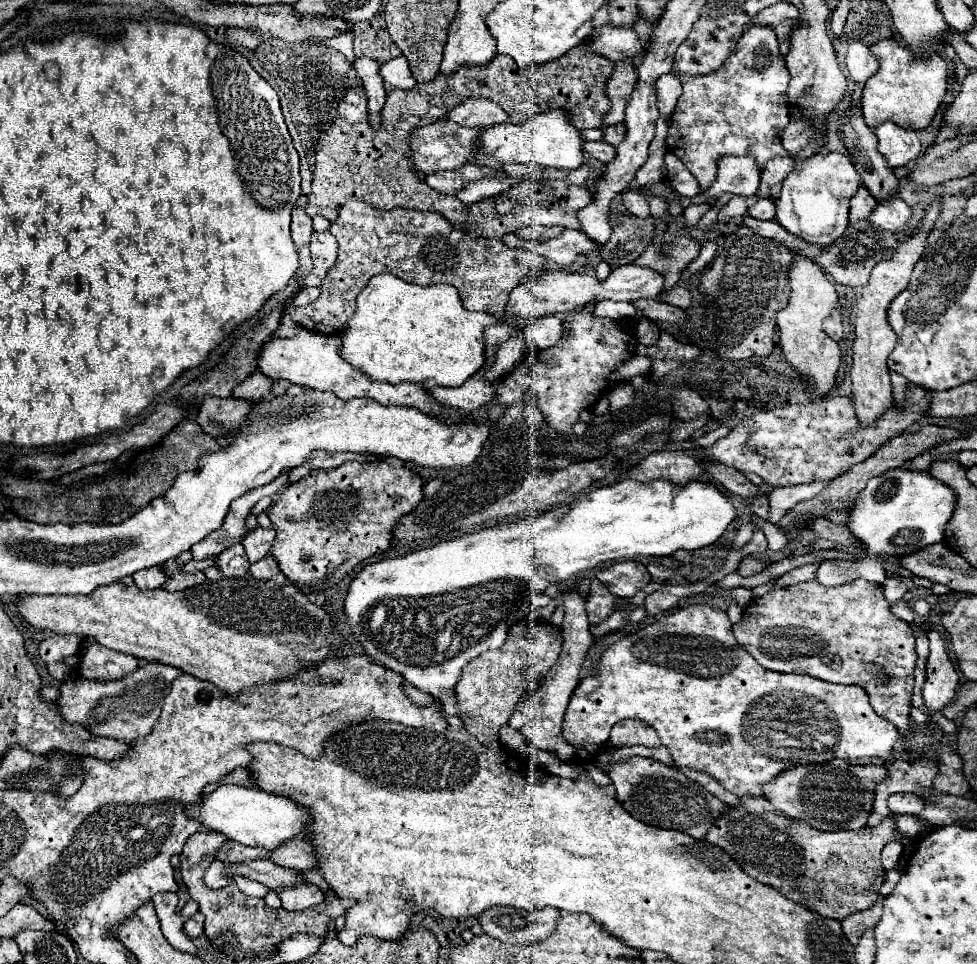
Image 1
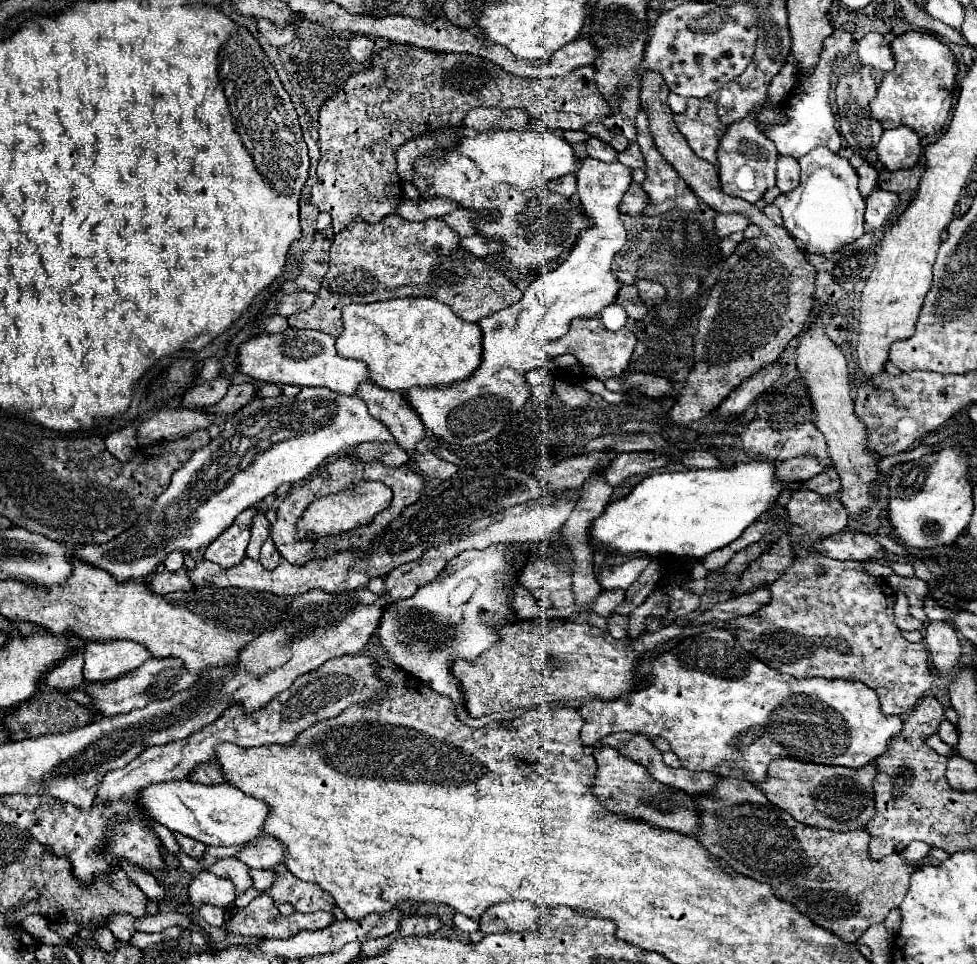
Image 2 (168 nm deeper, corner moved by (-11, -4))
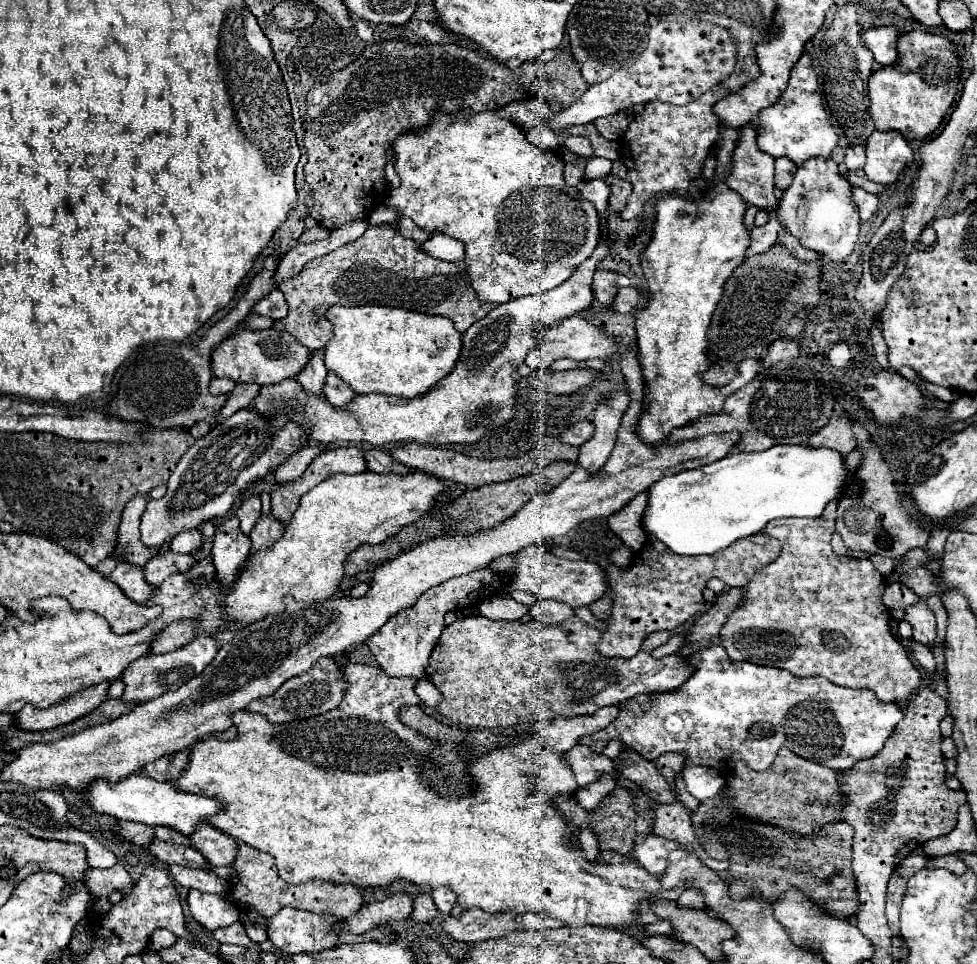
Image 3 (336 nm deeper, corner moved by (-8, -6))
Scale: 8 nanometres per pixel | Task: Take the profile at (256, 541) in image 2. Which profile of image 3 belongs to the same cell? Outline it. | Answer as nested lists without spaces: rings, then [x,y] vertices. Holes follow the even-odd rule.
[[[258,494],[244,498],[242,504],[236,508],[236,516],[240,520],[240,528],[244,534],[250,534],[252,526],[256,524],[256,518],[260,518],[260,512],[262,512],[262,506],[260,506]]]

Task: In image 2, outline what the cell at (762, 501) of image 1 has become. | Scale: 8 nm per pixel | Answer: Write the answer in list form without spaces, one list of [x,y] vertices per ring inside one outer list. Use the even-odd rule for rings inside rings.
[[[799,456],[799,458],[791,458],[787,462],[781,462],[775,470],[775,476],[779,480],[795,480],[795,482],[803,482],[809,480],[811,476],[825,472],[827,468],[823,468],[819,462],[815,462],[813,456]]]

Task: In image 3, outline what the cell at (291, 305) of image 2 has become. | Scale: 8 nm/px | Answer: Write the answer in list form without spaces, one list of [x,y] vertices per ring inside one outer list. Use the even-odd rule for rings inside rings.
[[[274,288],[270,294],[266,294],[252,308],[254,314],[266,316],[266,318],[272,318],[272,320],[282,320],[286,316],[286,310],[288,310],[286,300],[284,300],[284,296],[282,296],[282,292],[278,288]]]

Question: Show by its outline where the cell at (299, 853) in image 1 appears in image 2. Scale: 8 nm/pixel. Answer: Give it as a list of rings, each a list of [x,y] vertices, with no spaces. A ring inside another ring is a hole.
[[[269,834],[255,840],[255,844],[247,844],[247,848],[237,854],[237,858],[249,864],[249,868],[261,868],[261,870],[269,870],[275,868],[277,864],[285,864],[285,856],[287,856],[287,848]]]

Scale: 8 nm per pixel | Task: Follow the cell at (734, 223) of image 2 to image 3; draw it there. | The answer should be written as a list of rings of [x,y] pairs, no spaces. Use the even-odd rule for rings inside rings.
[[[810,158],[798,168],[792,186],[778,202],[778,220],[802,246],[828,256],[834,262],[848,258],[858,238],[858,210],[850,198],[850,184],[830,158]]]

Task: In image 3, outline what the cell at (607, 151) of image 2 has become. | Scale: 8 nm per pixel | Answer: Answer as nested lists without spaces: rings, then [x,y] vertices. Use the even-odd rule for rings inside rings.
[[[568,136],[564,138],[562,142],[570,152],[578,154],[578,156],[584,156],[584,158],[592,158],[592,146],[588,142],[588,138],[582,138],[582,136]]]

